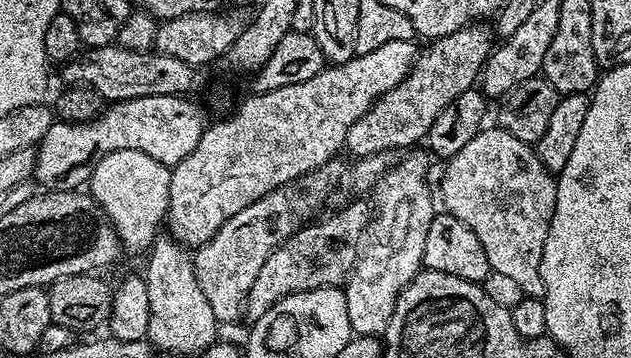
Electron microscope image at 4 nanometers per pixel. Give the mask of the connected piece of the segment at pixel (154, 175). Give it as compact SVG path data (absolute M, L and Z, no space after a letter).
M113 151L102 157L91 172L89 192L110 219L119 244L126 252L128 249L143 255L150 250L160 232L159 224L162 226L167 216L170 182L171 169L157 163L153 155L145 155L145 151Z

